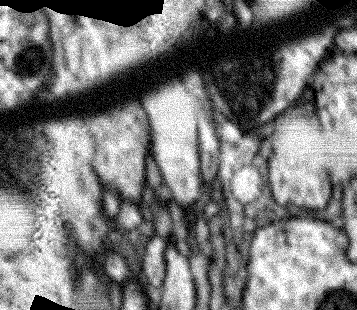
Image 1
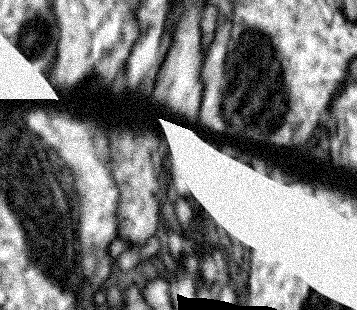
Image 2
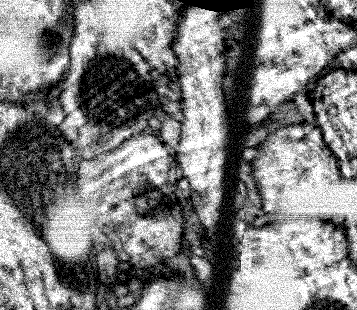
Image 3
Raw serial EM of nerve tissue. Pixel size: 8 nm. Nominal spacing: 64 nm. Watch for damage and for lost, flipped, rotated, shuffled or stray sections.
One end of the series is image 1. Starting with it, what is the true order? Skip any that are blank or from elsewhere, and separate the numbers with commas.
1, 2, 3

